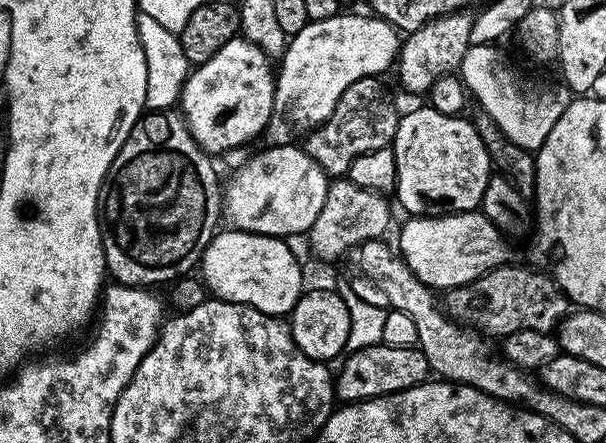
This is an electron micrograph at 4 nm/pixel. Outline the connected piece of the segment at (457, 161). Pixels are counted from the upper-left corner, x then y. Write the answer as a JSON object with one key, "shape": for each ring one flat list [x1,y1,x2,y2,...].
{"shape":[[424,107,400,116,393,148,397,163,394,196,411,217,442,217,449,213,470,213,483,204,485,183,493,176,491,160,477,135,474,120,460,115,441,115]]}

